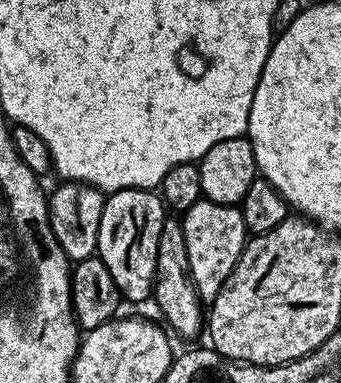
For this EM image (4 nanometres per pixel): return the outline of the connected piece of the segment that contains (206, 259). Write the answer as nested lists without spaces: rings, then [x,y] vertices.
[[[200,199],[181,217],[184,242],[187,243],[187,270],[190,280],[202,302],[212,302],[224,286],[228,274],[236,266],[243,248],[246,247],[248,233],[242,217],[241,207],[232,204],[217,204],[208,199]]]

